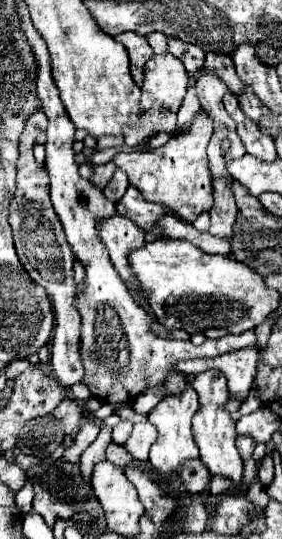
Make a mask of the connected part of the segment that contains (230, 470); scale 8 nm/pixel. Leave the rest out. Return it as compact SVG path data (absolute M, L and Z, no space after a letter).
M201 373L193 379L193 389L199 393L201 401L201 409L193 417L193 435L201 451L201 461L207 465L211 475L221 475L233 483L239 483L243 479L243 459L235 447L237 431L229 413L223 409L223 403L227 401L227 379L225 375L211 377L209 373Z

